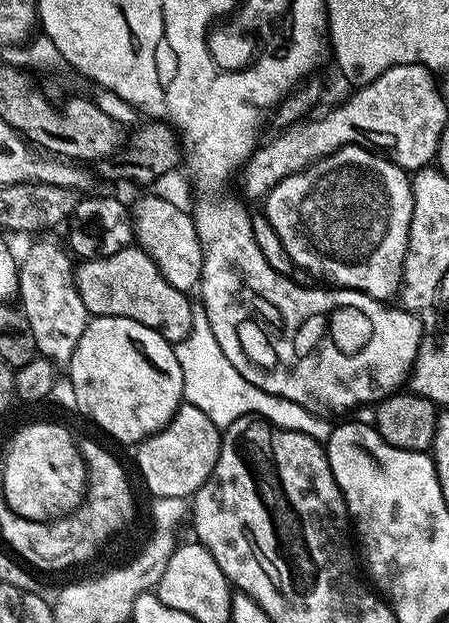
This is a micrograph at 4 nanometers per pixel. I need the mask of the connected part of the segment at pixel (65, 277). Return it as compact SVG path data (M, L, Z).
M35 242L28 248L27 255L19 262L17 295L18 305L33 332L38 357L47 359L55 368L66 367L70 363L77 340L81 340L81 332L85 332L89 321L79 289L73 281L72 259L68 251L60 246L53 242Z

